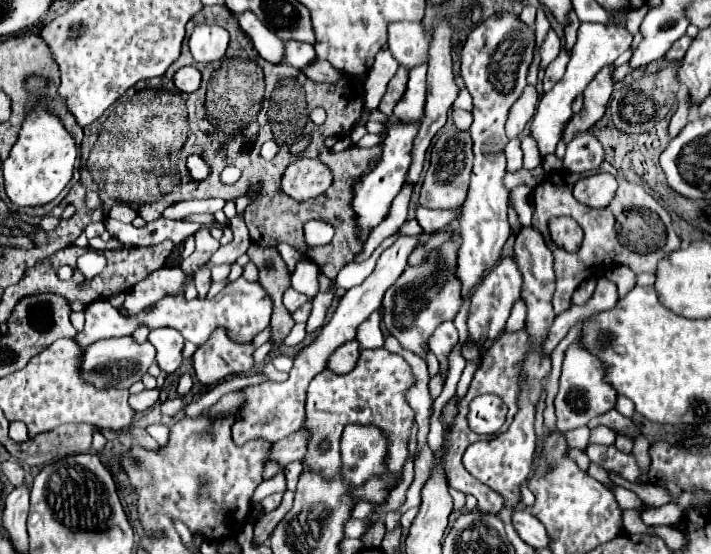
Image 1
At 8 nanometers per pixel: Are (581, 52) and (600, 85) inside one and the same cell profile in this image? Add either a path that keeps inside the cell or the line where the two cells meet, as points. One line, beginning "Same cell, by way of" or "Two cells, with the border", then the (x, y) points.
Two cells, with the border (582, 95), (584, 89), (586, 89), (586, 87), (590, 84), (590, 81), (592, 81), (592, 79), (594, 79), (594, 77), (606, 65), (612, 64)

